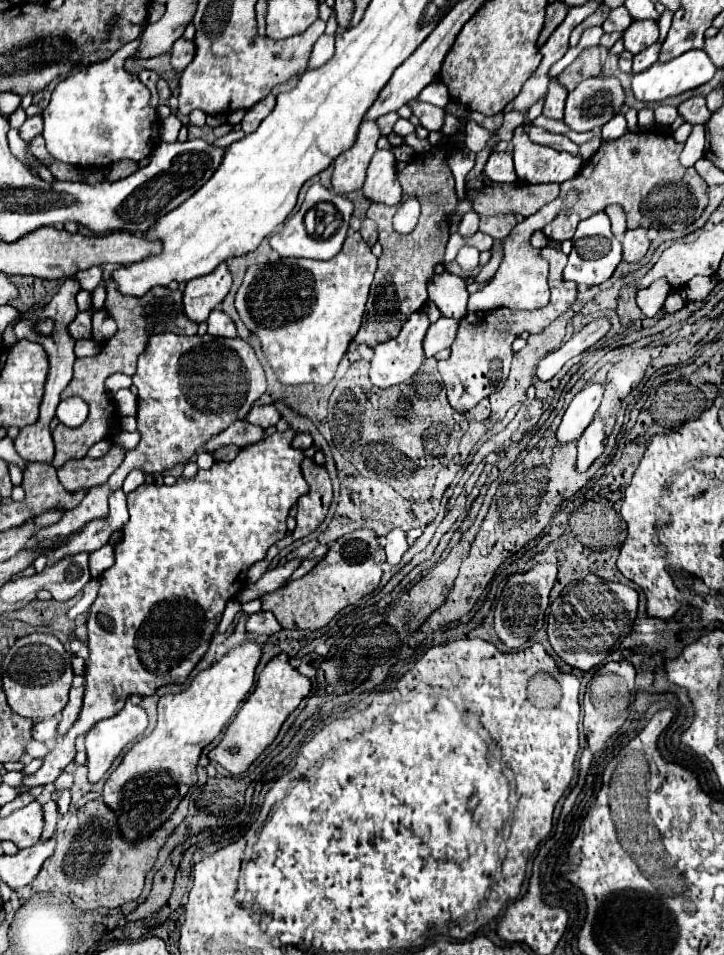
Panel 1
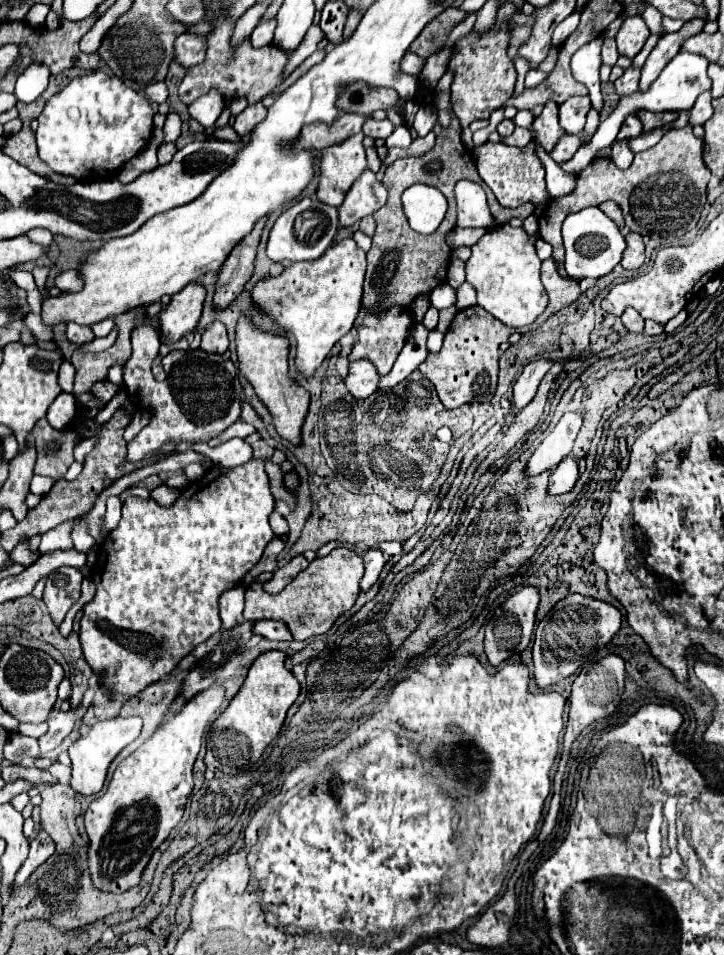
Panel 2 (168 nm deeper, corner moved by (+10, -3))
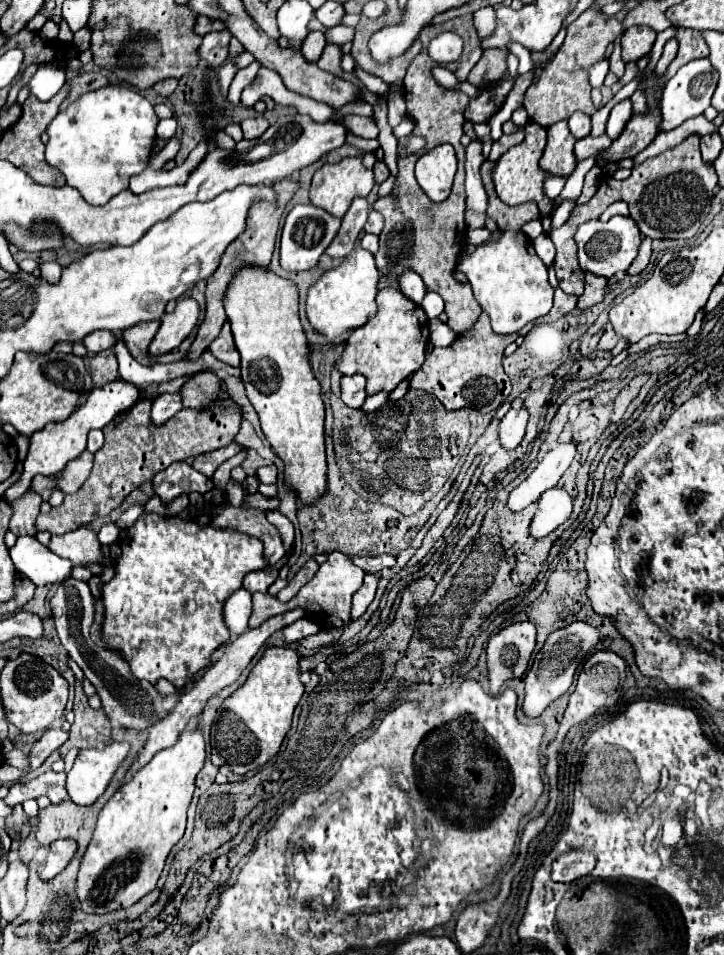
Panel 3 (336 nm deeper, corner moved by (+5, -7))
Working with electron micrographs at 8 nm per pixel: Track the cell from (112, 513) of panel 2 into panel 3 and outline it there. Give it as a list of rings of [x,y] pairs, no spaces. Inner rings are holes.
[[[104,524],[98,532],[98,540],[102,546],[108,546],[108,544],[114,544],[116,538],[118,538],[118,526],[116,524]]]

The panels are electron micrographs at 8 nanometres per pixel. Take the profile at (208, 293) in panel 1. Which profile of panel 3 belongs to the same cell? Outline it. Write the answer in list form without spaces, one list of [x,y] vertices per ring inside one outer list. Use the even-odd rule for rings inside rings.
[[[182,298],[176,304],[176,310],[172,314],[164,314],[162,324],[148,348],[148,356],[160,356],[176,348],[196,326],[200,316],[200,308],[196,300]]]

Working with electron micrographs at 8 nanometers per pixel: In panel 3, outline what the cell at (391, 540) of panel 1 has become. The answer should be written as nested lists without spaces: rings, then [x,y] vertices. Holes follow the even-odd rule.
[[[366,574],[362,588],[352,598],[352,616],[350,616],[350,620],[358,620],[366,612],[366,608],[370,606],[370,602],[376,596],[376,586],[378,586],[378,578],[374,574]]]

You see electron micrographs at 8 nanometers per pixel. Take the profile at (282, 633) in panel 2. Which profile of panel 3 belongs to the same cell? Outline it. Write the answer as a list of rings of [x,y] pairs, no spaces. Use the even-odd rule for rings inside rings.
[[[302,618],[302,620],[296,620],[294,624],[286,626],[282,632],[284,632],[284,640],[286,642],[296,642],[296,640],[306,638],[310,634],[318,634],[320,632],[320,626],[316,622],[312,622],[312,620]]]

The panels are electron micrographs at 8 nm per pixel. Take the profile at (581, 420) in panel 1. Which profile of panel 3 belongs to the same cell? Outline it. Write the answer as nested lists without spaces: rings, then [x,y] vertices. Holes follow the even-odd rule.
[[[574,442],[554,444],[554,448],[542,458],[536,470],[528,476],[528,480],[524,480],[520,486],[516,486],[510,492],[510,498],[506,502],[508,510],[520,512],[526,506],[530,506],[532,502],[538,502],[546,490],[558,484],[558,480],[562,478],[570,462],[574,460],[574,454],[576,454]]]

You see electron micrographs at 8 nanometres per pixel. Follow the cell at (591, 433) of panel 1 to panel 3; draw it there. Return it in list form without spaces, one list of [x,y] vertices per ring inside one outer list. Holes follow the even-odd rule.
[[[562,488],[546,490],[542,498],[538,500],[538,508],[532,518],[530,534],[534,538],[548,536],[552,530],[564,524],[570,514],[572,514],[572,498]]]

